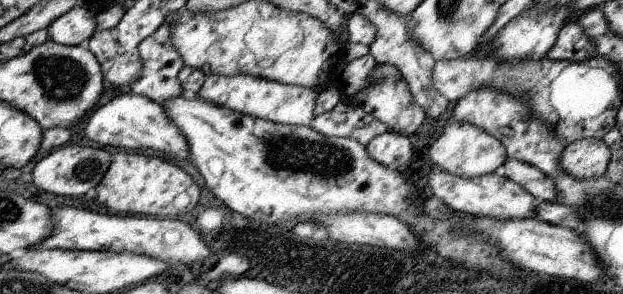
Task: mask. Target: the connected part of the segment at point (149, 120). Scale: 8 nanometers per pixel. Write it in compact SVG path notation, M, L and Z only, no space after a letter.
M124 93L110 99L106 105L98 107L94 113L90 113L82 125L80 131L84 131L84 137L98 143L100 149L114 147L114 149L154 149L158 153L166 153L176 161L192 161L188 153L188 143L184 135L174 127L174 123L166 117L160 105L152 103L148 97Z

